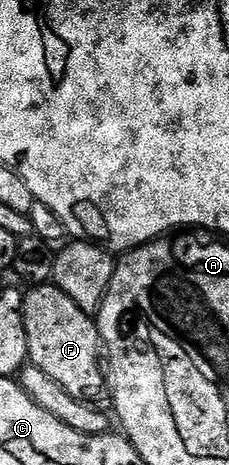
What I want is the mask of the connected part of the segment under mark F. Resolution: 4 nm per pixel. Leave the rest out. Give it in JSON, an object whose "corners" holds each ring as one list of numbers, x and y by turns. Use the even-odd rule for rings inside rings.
{"corners":[[36,285,25,294,24,297,24,316,26,317,26,341,28,342,28,358,31,366,42,369,70,397,83,399,85,401,96,401,100,394,106,391,106,371,100,368,100,351,102,355,102,340,100,328,97,320,93,316,87,315,78,305,74,305,72,296,67,291,58,289,55,285]]}

